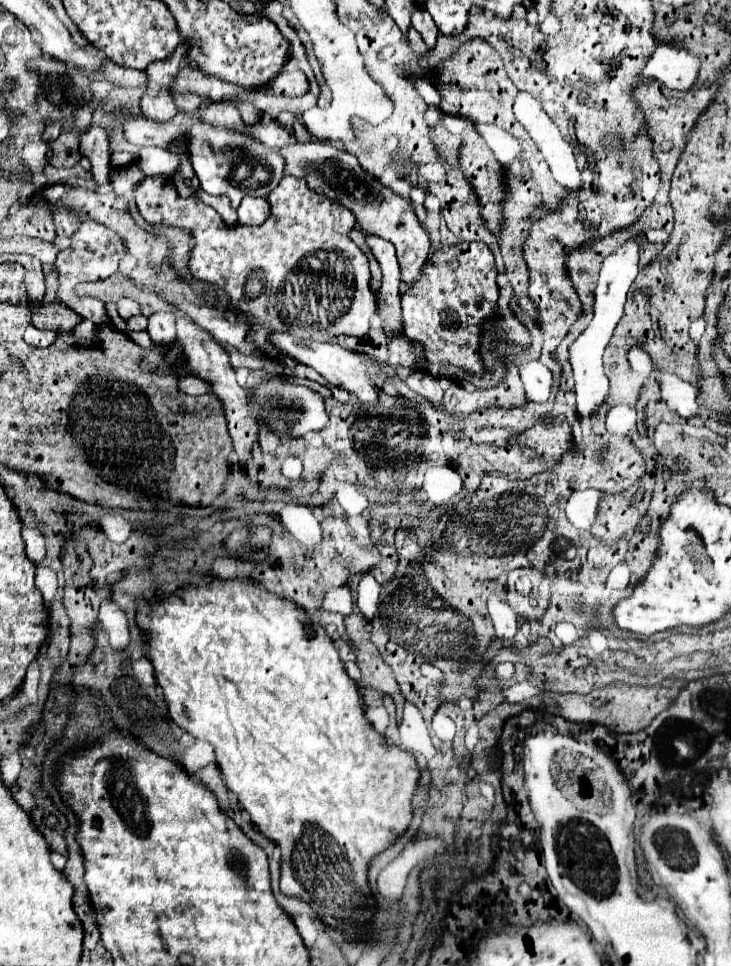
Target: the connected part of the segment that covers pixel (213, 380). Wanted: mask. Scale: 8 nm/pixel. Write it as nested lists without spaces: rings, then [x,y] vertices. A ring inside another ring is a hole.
[[[185,314],[177,316],[177,344],[181,344],[181,348],[185,352],[191,376],[197,376],[203,382],[211,384],[209,394],[213,394],[213,396],[217,396],[221,400],[221,406],[223,406],[223,412],[225,412],[225,418],[227,418],[229,436],[233,440],[233,448],[235,448],[235,452],[239,456],[239,466],[243,470],[247,470],[247,462],[251,460],[251,450],[253,450],[255,442],[259,440],[259,430],[257,430],[257,424],[249,418],[249,412],[247,412],[247,392],[235,380],[235,372],[231,368],[229,354],[211,338],[211,334],[205,328],[195,324]]]

